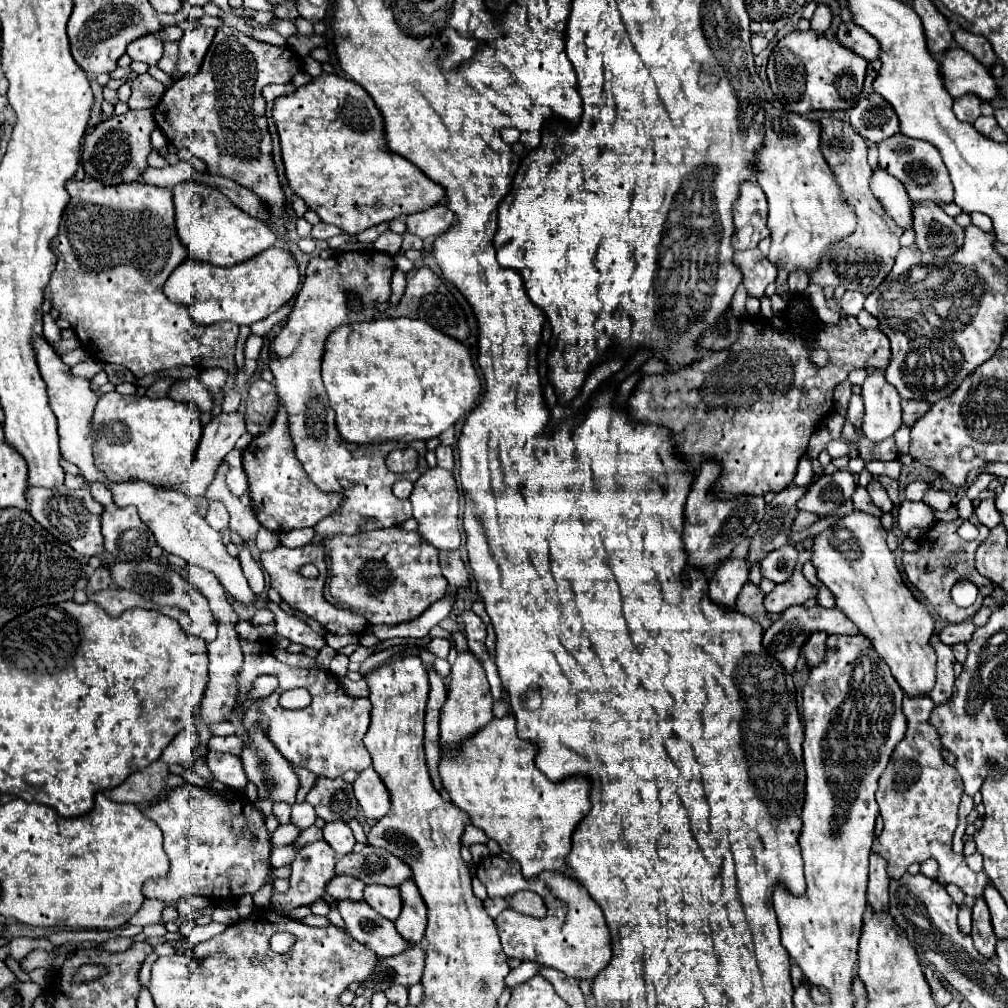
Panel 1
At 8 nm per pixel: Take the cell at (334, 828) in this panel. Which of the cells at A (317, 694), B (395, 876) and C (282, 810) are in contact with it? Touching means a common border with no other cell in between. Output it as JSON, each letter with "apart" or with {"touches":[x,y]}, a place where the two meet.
{"A":"apart","B":{"touches":[345,854]},"C":"apart"}

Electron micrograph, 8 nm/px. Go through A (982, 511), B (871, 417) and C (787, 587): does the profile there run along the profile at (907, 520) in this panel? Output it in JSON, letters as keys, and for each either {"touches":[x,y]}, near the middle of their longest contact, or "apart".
{"A":"apart","B":"apart","C":"apart"}

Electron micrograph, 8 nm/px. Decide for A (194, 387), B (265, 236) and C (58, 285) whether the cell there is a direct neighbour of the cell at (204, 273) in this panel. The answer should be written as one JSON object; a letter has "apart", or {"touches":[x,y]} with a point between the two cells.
{"A":"apart","B":{"touches":[235,263]},"C":{"touches":[187,305]}}

